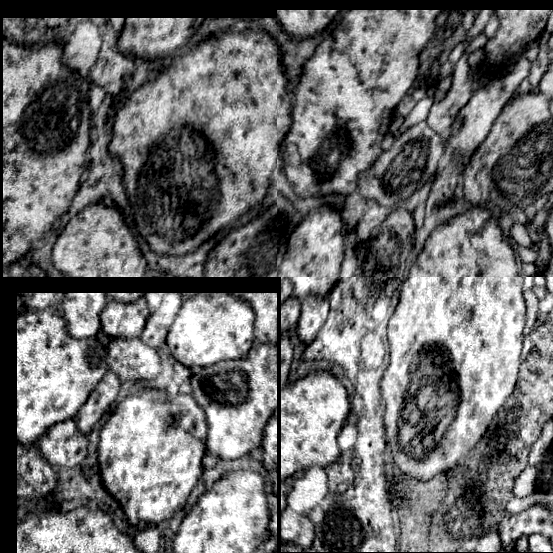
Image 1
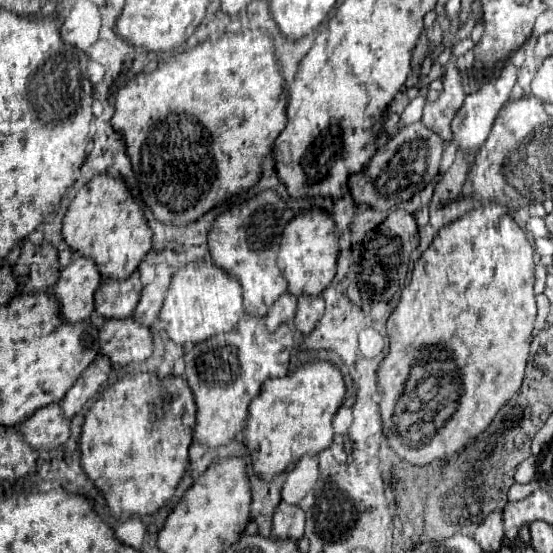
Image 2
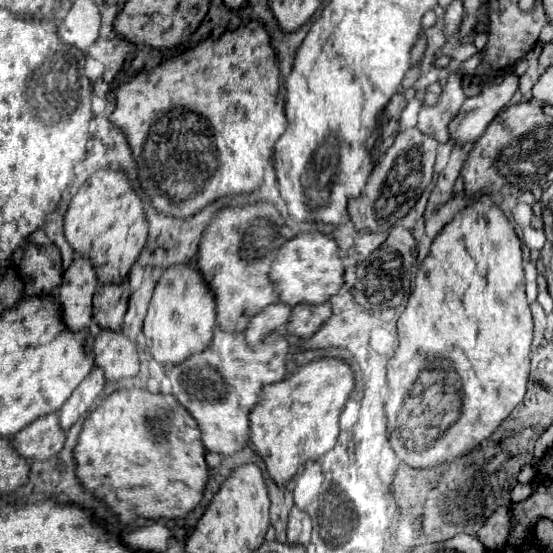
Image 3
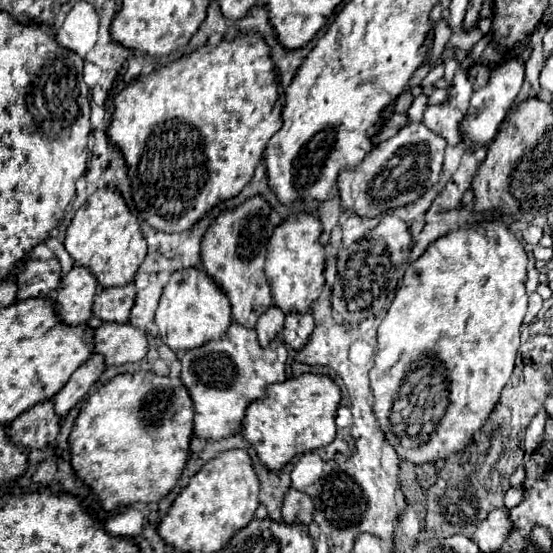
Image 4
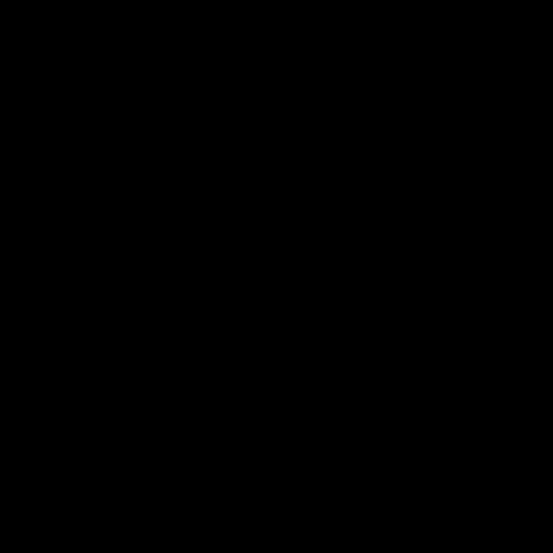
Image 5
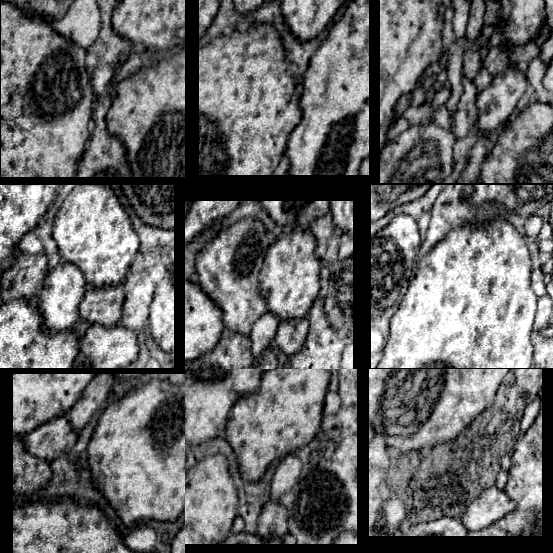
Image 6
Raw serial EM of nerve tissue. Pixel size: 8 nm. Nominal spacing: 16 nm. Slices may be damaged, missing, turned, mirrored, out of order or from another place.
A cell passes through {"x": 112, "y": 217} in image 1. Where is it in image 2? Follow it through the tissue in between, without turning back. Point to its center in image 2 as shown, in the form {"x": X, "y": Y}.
{"x": 104, "y": 221}

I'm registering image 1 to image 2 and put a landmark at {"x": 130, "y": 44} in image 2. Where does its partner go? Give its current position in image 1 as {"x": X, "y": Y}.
{"x": 131, "y": 58}

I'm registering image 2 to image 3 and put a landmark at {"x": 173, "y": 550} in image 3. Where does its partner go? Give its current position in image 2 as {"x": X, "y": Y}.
{"x": 148, "y": 546}

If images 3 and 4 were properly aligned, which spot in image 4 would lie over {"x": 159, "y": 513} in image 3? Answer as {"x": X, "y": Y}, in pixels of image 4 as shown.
{"x": 135, "y": 498}

